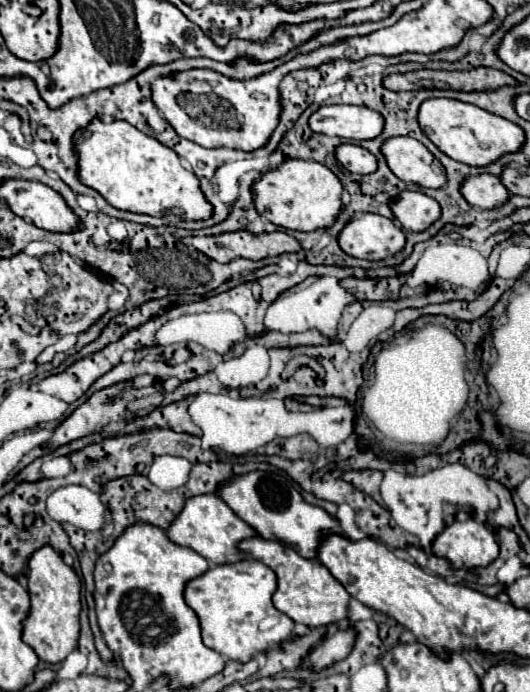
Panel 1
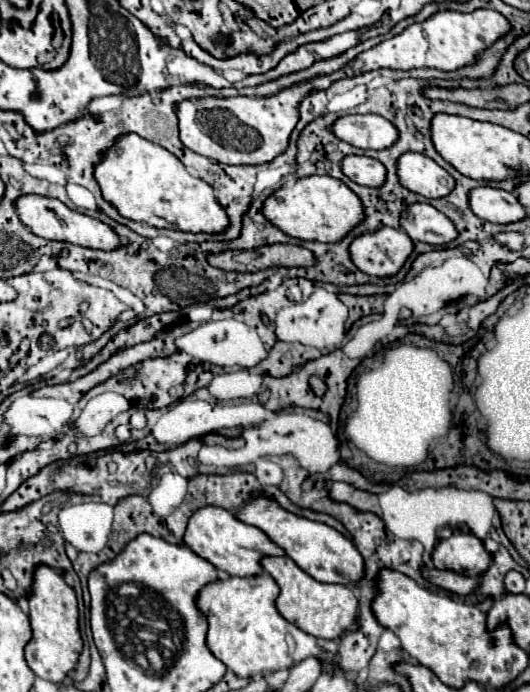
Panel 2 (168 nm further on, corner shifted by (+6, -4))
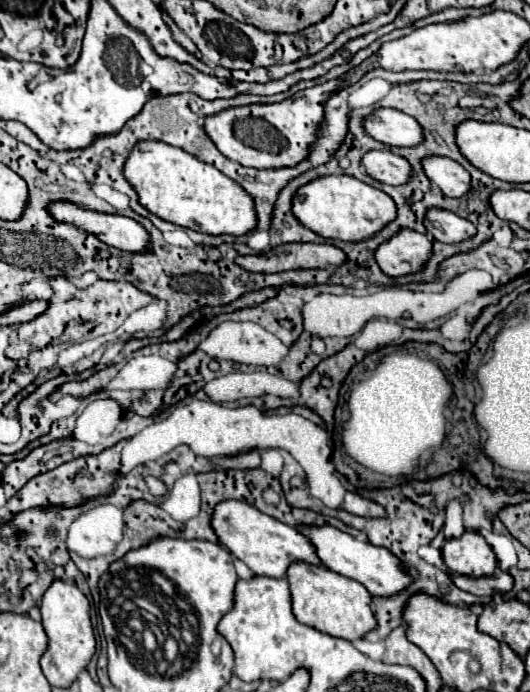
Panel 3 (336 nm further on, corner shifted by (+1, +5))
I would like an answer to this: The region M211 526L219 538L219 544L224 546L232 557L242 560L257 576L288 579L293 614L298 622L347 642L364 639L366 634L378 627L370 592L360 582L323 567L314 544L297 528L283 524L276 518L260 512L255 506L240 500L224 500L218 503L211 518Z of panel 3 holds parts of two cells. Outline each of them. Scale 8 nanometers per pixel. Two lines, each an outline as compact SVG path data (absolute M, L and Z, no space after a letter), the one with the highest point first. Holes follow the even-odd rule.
M224 500L217 504L211 518L211 526L219 538L219 544L242 560L257 576L287 579L292 562L300 561L323 566L314 544L297 528L279 522L276 518L260 512L255 506L240 500Z
M300 561L290 564L287 579L292 597L293 614L298 622L347 642L364 639L366 634L378 627L373 597L360 582L346 578L326 567Z

